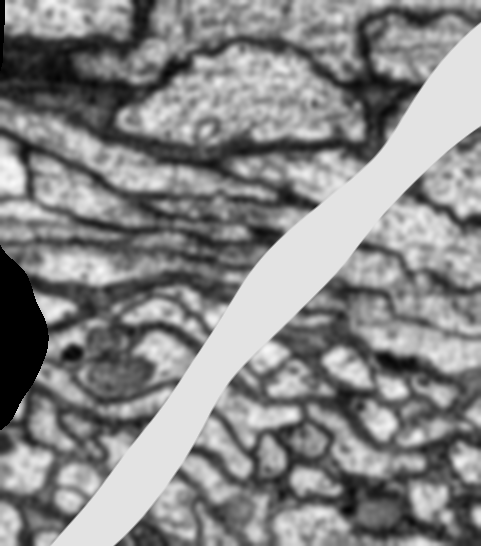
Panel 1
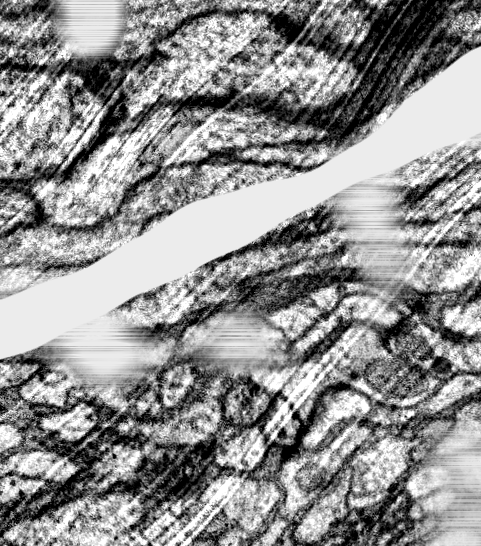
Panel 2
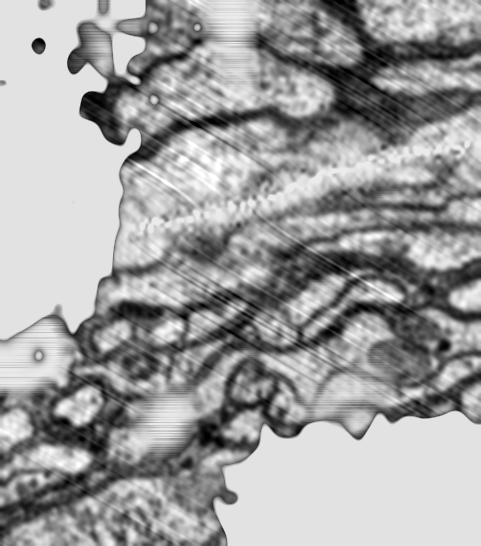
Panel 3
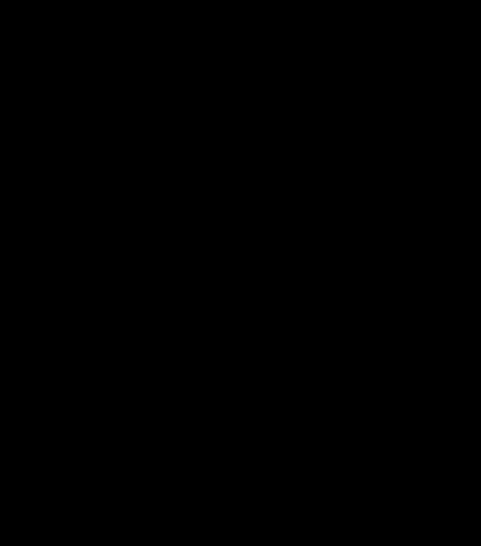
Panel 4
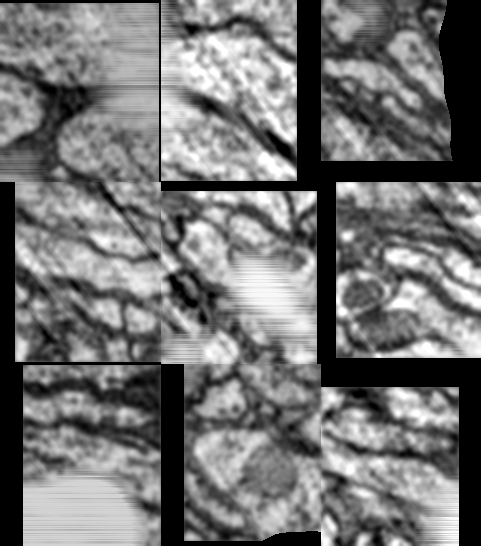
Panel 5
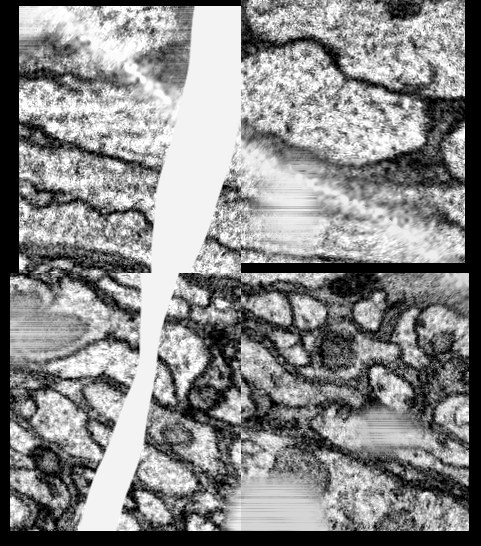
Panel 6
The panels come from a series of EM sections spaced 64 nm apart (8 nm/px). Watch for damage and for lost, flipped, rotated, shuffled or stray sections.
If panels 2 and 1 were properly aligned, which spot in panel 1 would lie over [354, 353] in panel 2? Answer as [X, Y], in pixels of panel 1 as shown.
[161, 355]

